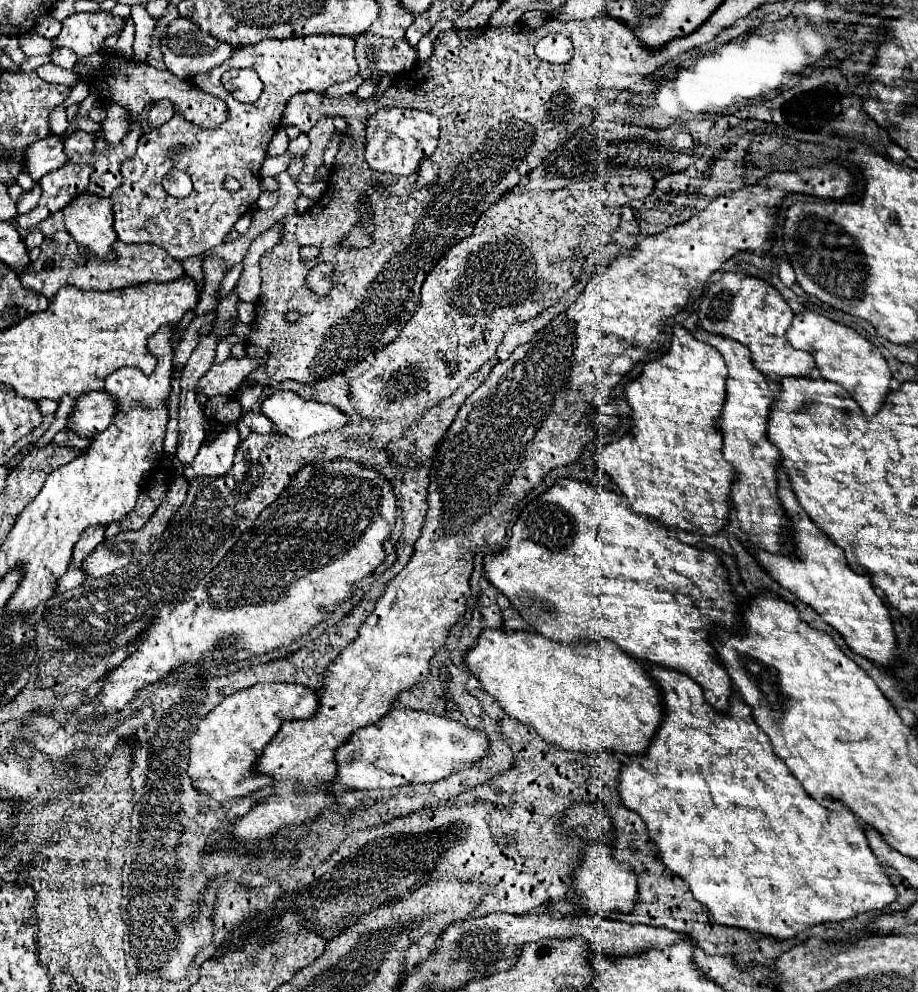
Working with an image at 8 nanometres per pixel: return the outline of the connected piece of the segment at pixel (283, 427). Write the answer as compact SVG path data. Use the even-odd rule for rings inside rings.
M276 390L274 396L270 396L268 400L262 402L262 414L272 420L276 432L290 436L294 440L304 440L304 438L310 438L310 436L316 436L316 434L322 434L328 430L338 430L348 424L348 416L342 410L338 410L336 406L320 404L314 400L308 402L308 400L302 400L294 392L282 392L282 390Z

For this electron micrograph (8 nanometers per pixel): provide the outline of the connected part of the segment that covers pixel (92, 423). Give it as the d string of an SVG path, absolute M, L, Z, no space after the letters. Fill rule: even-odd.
M88 392L76 398L76 410L68 420L68 428L80 436L96 436L108 428L116 414L116 398L104 392Z

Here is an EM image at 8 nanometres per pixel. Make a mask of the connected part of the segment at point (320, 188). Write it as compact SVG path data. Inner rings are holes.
M322 180L316 184L302 184L301 182L297 181L296 185L301 194L313 201L318 201L324 195L324 192L326 192L327 188L327 184Z

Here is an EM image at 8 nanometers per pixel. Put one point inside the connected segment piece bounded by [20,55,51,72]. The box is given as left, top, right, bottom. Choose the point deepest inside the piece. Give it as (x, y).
(32, 63)

